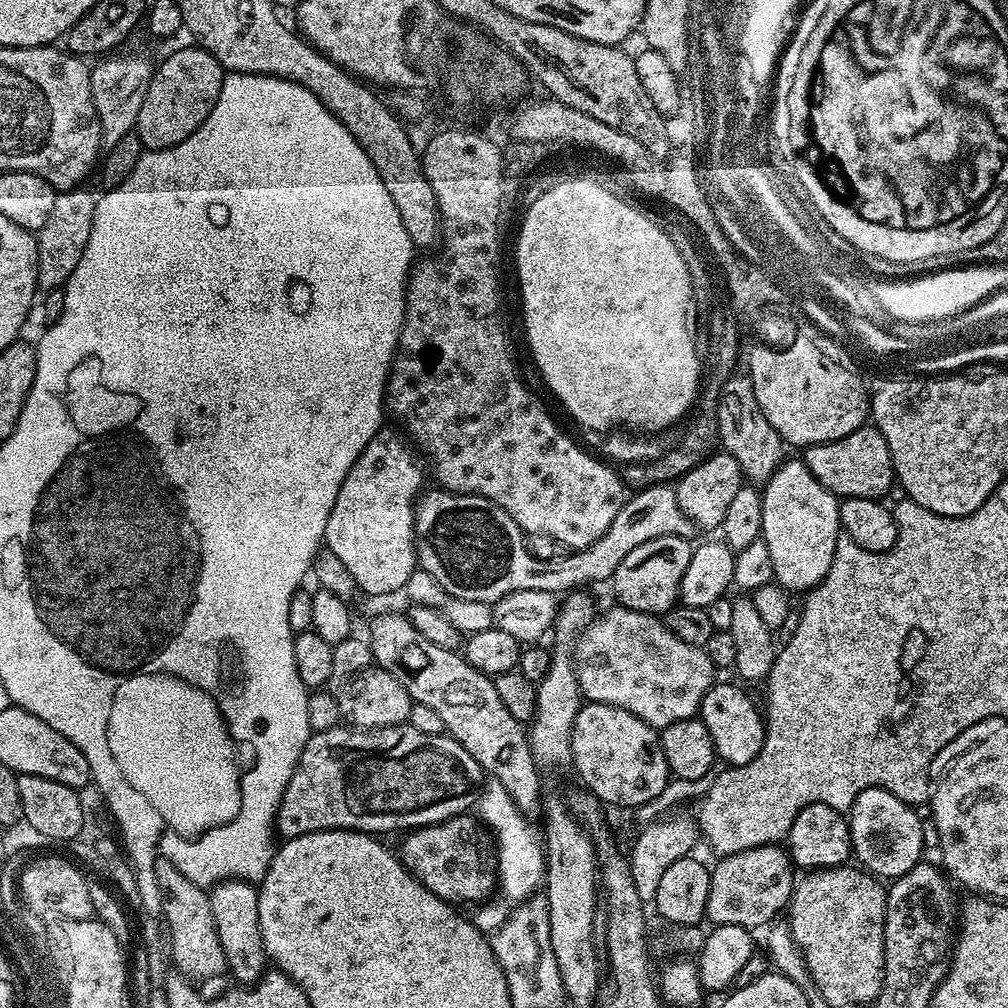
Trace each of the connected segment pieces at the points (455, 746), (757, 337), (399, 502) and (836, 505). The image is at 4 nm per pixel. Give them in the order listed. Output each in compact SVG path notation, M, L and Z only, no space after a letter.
M395 724L386 728L370 728L361 730L355 726L339 726L340 728L328 728L325 732L313 731L308 737L306 746L298 758L298 766L294 766L294 774L290 774L290 782L286 786L284 796L280 800L280 805L276 811L274 821L274 832L281 841L293 840L299 836L305 836L311 832L323 832L329 828L347 828L354 832L366 832L369 834L384 834L380 832L392 832L395 828L411 830L414 828L424 828L428 825L442 823L445 820L454 819L456 816L467 813L468 807L477 803L482 789L486 784L486 773L470 753L462 747L452 736L447 734L442 736L427 736L419 730L414 730L414 726L409 724Z
M768 304L757 307L755 315L752 316L752 333L749 336L747 333L746 336L746 375L753 382L754 395L766 416L766 422L770 422L774 430L778 430L785 445L825 444L862 427L870 416L870 396L866 388L864 392L864 384L859 380L861 377L855 371L841 366L828 352L824 353L791 315L796 317L782 305Z
M377 432L366 450L362 450L354 466L350 466L350 474L346 474L342 490L338 490L338 498L334 498L334 510L330 510L330 522L326 522L324 531L324 544L334 554L338 554L342 566L354 574L357 589L361 593L369 592L372 596L388 596L399 588L401 591L407 585L410 574L418 568L416 501L422 492L420 483L424 480L424 472L416 461L417 453L413 445L397 432Z
M785 459L762 488L762 539L770 550L775 583L790 594L807 594L817 588L834 562L834 550L842 534L840 500L810 470L803 459Z

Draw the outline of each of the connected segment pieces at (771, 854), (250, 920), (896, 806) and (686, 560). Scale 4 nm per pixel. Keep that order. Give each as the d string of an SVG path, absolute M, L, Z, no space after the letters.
M780 844L747 848L729 856L719 857L711 865L710 898L706 898L705 917L713 925L729 924L749 930L763 929L787 909L794 887L794 863Z
M224 880L211 889L208 901L214 914L214 926L218 930L218 942L222 942L222 950L226 954L227 971L237 985L251 986L264 975L269 963L264 952L262 930L258 922L257 885L247 880Z
M867 788L858 794L850 809L851 851L855 859L877 878L895 878L921 863L924 828L913 805L902 802L884 788Z
M663 536L654 538L654 542L642 542L642 546L630 550L630 554L618 562L618 570L614 570L610 581L612 592L616 595L615 603L654 617L677 607L682 574L686 574L686 566L690 566L692 549L693 545L680 536Z

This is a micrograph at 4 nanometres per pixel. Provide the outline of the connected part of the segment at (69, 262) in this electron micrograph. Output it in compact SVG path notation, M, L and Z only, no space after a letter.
M81 186L72 189L71 192L57 192L54 198L54 207L50 209L50 218L46 218L46 226L35 233L36 253L36 282L44 292L54 292L63 289L68 283L70 274L78 270L78 262L82 262L82 254L86 250L86 242L90 242L90 230L94 226L94 210L96 209L97 197L87 192L87 187Z

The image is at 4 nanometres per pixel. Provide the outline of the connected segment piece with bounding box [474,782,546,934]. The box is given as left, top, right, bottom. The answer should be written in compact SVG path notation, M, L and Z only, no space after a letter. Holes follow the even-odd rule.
M492 782L487 785L486 791L479 797L478 809L480 816L492 827L496 835L496 856L500 859L500 870L498 869L498 896L505 900L493 899L491 902L484 902L475 910L474 923L481 932L492 934L496 929L507 922L510 913L509 906L523 903L541 887L546 876L546 852L538 839L538 832L531 828L529 817L523 816L514 806L510 794L498 783ZM496 900L496 901L495 901ZM493 903L493 904L492 904Z

